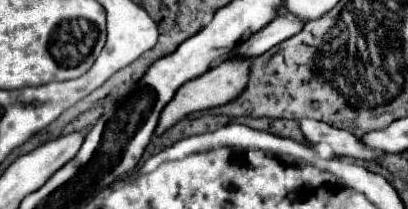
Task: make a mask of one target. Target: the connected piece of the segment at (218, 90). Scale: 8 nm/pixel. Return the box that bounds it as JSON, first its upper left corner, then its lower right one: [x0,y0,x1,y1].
[156,58,248,134]

